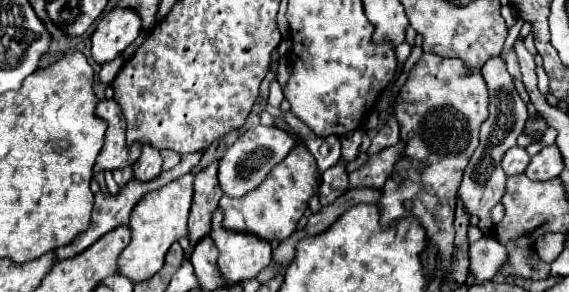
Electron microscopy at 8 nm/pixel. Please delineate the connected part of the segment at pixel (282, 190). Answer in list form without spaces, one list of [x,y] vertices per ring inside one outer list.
[[[298,144],[272,172],[258,190],[246,194],[246,198],[222,198],[220,208],[224,210],[224,222],[228,230],[242,230],[258,234],[266,240],[286,240],[294,230],[308,208],[308,198],[318,194],[316,182],[316,160],[304,144]]]

